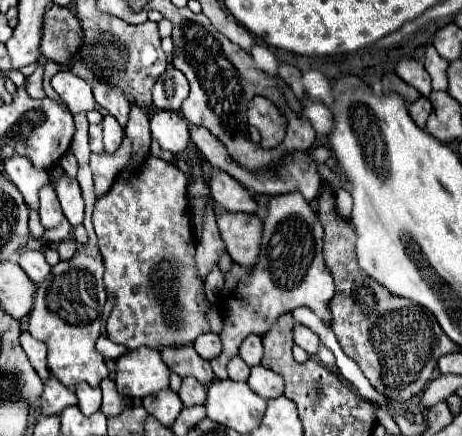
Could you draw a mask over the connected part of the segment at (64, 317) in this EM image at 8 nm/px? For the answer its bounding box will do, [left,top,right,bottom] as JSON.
[29,230,109,388]

